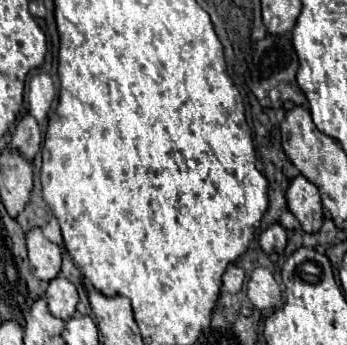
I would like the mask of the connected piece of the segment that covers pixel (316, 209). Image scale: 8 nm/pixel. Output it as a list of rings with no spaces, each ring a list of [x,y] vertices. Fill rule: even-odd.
[[[295,176],[287,188],[287,206],[293,216],[299,220],[305,232],[319,232],[323,222],[323,206],[319,198],[319,190],[305,176]]]

